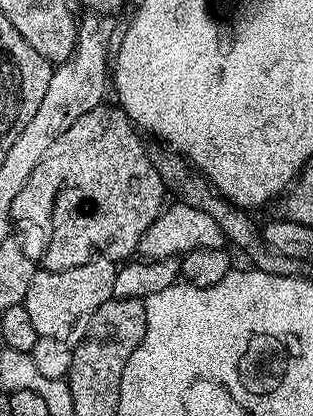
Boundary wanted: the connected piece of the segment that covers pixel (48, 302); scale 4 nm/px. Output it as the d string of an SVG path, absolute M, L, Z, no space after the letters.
M101 256L63 270L35 269L24 305L38 337L60 340L71 348L77 346L88 332L92 316L96 316L96 308L114 297L113 285L118 269L115 259Z

